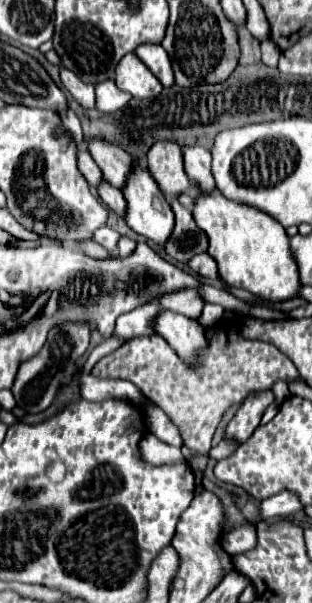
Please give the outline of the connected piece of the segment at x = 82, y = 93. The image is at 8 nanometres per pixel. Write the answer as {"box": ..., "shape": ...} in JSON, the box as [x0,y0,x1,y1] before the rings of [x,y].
{"box":[60,68,96,110],"shape":[[[66,68],[60,70],[60,78],[62,78],[64,88],[74,96],[74,100],[76,100],[82,108],[88,108],[88,110],[94,108],[94,104],[96,104],[94,86],[84,84],[72,70],[66,70]]]}

